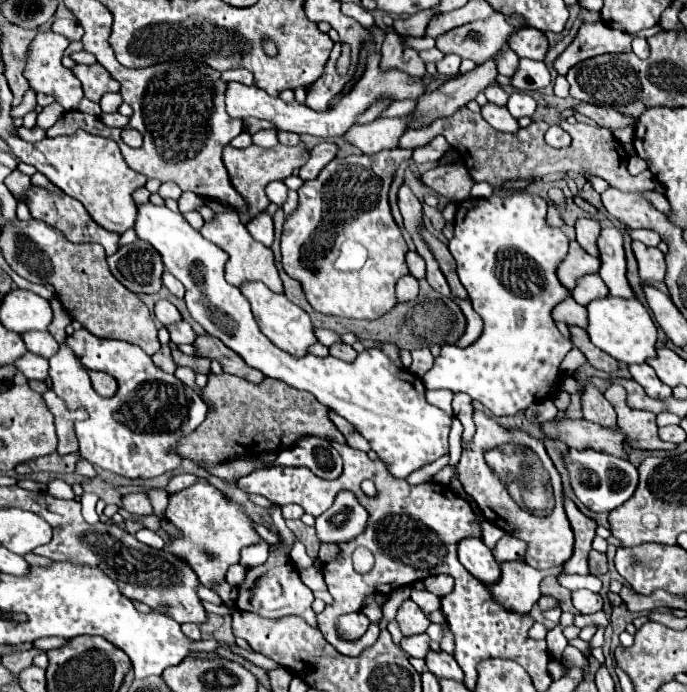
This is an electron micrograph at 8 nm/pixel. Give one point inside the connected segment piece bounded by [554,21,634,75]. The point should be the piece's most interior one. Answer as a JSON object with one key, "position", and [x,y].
{"position":[592,39]}

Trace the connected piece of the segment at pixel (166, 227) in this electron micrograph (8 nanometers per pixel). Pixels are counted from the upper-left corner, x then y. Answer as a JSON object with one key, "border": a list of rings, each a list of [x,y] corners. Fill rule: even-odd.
{"border":[[[142,203],[138,205],[134,229],[138,239],[148,241],[162,255],[166,269],[184,283],[188,313],[208,335],[220,339],[266,377],[312,393],[322,405],[344,417],[370,443],[380,461],[386,463],[390,475],[404,479],[422,465],[448,455],[452,417],[426,401],[426,387],[418,375],[396,367],[392,359],[376,347],[364,349],[352,363],[332,355],[316,357],[306,353],[304,357],[296,357],[282,351],[258,329],[250,303],[240,289],[224,279],[224,263],[228,255],[192,229],[182,213],[174,213],[164,205]]]}

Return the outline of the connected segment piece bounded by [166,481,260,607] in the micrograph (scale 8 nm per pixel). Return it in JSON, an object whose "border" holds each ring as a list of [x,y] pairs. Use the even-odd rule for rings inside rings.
{"border":[[[202,481],[172,495],[166,517],[172,525],[176,525],[184,533],[182,539],[172,539],[172,545],[166,545],[166,551],[184,557],[194,569],[194,573],[198,575],[198,579],[206,587],[210,589],[214,587],[220,599],[228,607],[232,607],[236,601],[236,587],[226,583],[224,575],[230,565],[238,563],[242,547],[254,545],[260,541],[258,533],[250,525],[250,519],[232,501],[228,501],[218,489]],[[208,553],[212,553],[214,559],[210,559]]]}

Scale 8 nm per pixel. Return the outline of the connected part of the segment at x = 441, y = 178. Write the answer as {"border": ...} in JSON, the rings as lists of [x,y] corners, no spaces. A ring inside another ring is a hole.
{"border":[[[444,165],[434,167],[420,175],[422,183],[436,191],[442,197],[448,197],[452,201],[464,201],[470,197],[470,187],[474,181],[470,179],[466,167],[460,165]]]}

